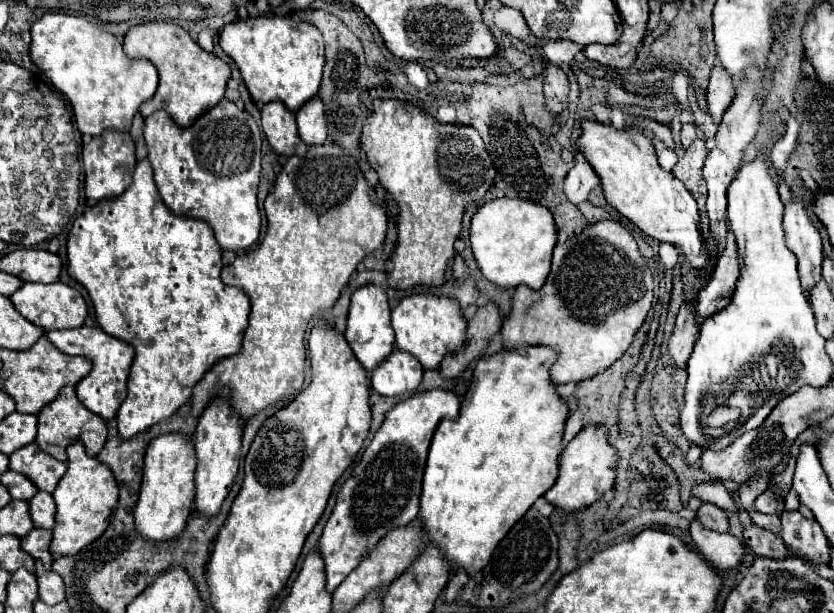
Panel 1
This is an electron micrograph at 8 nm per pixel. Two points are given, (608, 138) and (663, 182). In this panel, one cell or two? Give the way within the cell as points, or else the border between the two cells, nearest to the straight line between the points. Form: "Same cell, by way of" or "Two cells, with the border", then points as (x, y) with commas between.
Same cell, by way of (661, 187)

